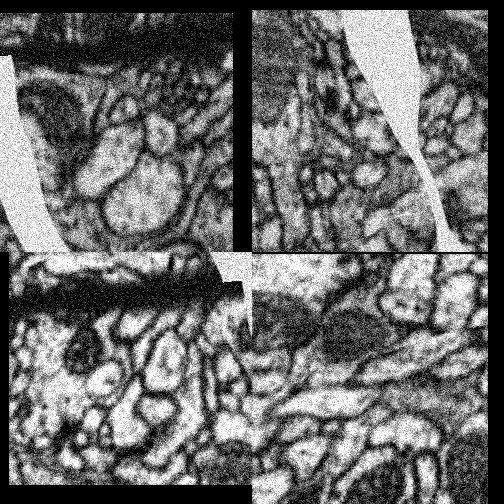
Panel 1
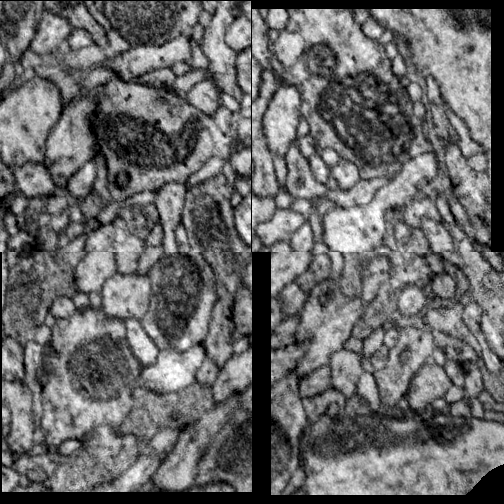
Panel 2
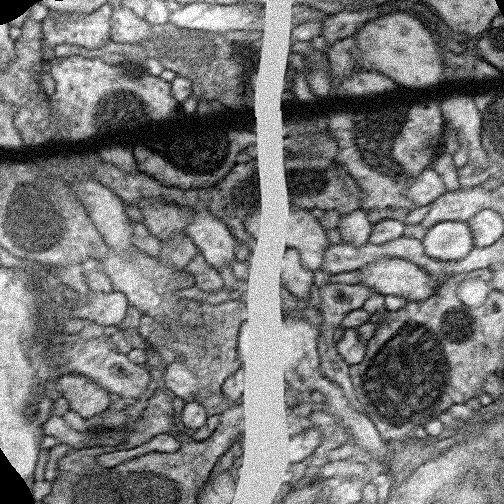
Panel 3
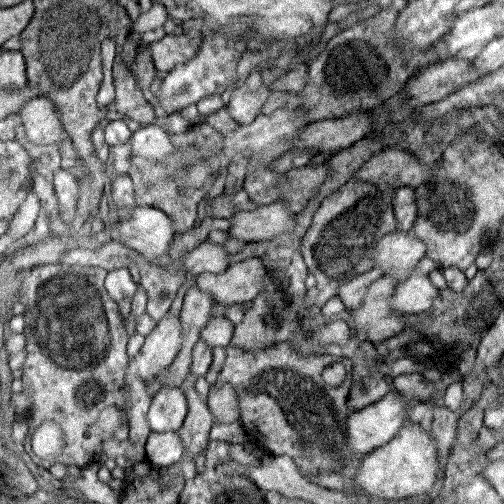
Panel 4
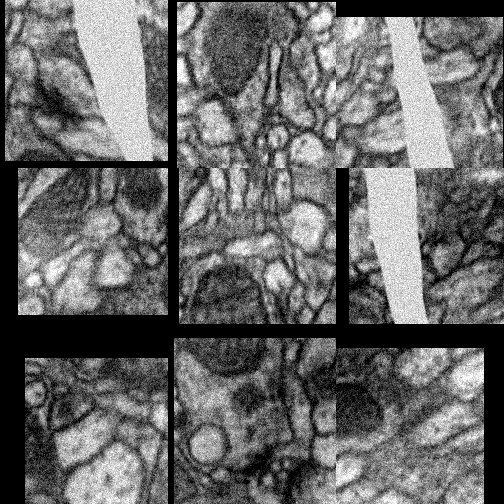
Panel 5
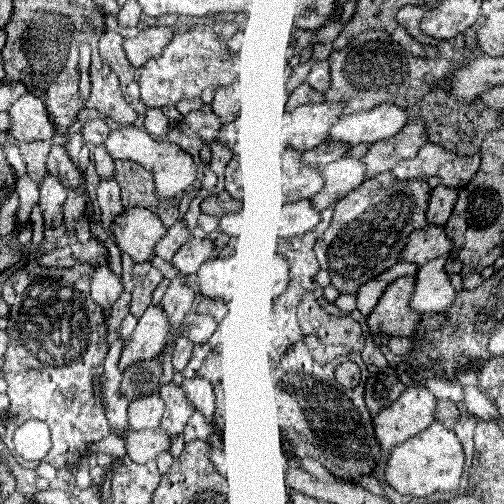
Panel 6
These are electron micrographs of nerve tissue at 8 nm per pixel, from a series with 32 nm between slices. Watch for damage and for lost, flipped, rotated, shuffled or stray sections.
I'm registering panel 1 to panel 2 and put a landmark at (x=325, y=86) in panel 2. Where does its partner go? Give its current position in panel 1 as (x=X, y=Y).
(x=95, y=319)

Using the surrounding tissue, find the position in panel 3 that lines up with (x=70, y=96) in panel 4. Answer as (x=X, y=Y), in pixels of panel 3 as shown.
(x=183, y=476)

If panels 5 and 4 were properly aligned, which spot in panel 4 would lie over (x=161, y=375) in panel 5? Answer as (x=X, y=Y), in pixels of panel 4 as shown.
(x=455, y=357)

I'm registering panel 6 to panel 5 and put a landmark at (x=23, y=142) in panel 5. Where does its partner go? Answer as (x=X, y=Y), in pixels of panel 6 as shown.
(x=196, y=479)

